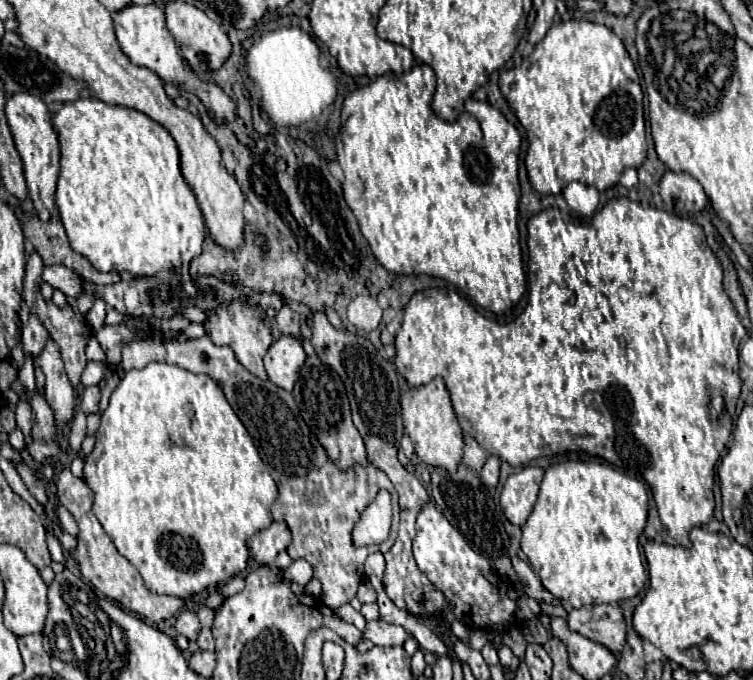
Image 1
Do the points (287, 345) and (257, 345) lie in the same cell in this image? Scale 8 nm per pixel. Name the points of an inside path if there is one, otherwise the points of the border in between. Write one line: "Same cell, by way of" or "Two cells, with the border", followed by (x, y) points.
Two cells, with the border (268, 379), (268, 374), (264, 367), (264, 357), (267, 353), (267, 350), (271, 347), (271, 344), (273, 344), (274, 341)

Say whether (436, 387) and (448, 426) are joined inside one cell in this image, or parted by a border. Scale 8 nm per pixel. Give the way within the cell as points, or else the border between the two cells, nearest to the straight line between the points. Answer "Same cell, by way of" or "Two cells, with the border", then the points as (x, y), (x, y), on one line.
Same cell, by way of (445, 406)

